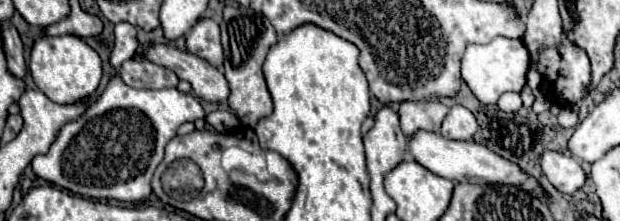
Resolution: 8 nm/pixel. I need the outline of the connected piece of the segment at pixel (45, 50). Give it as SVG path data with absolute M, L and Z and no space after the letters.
M41 36L31 50L29 72L37 88L55 104L77 104L95 96L101 82L101 58L77 36Z

